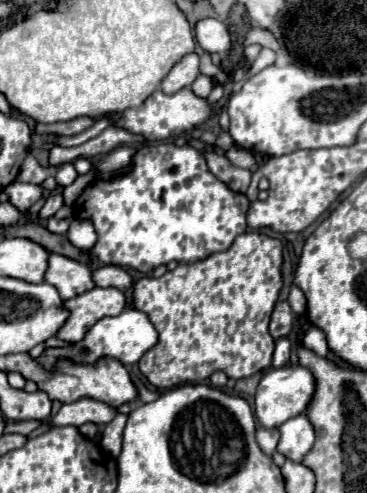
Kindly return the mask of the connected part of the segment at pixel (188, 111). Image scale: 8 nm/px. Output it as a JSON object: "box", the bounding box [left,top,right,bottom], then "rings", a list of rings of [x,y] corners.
{"box":[116,87,212,141],"rings":[[[188,87],[176,91],[174,95],[154,91],[150,97],[146,97],[146,101],[140,107],[126,109],[124,113],[116,113],[116,125],[134,135],[142,135],[148,141],[166,141],[202,125],[204,121],[210,119],[210,113],[212,109],[206,103],[206,99],[196,97]]]}

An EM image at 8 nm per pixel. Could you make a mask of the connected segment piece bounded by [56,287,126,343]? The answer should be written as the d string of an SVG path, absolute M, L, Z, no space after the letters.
M94 287L80 297L72 297L62 303L68 309L68 321L58 329L60 341L76 343L84 337L86 329L102 317L118 315L126 307L126 297L116 287Z

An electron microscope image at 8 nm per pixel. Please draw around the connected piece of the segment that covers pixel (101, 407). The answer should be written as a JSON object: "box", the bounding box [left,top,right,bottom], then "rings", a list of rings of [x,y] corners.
{"box":[50,399,116,427],"rings":[[[80,399],[74,403],[66,403],[60,407],[56,415],[50,417],[50,425],[60,427],[60,425],[74,425],[80,427],[84,423],[94,423],[98,427],[110,423],[116,417],[116,409],[96,401],[96,399]]]}

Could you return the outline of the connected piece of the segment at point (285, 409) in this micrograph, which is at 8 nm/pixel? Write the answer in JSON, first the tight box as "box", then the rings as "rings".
{"box":[256,365,314,429],"rings":[[[284,365],[280,369],[266,371],[256,387],[256,419],[260,421],[260,425],[264,429],[278,427],[284,421],[304,413],[308,407],[308,401],[312,399],[312,393],[314,393],[314,377],[302,365],[298,365],[298,367]]]}

